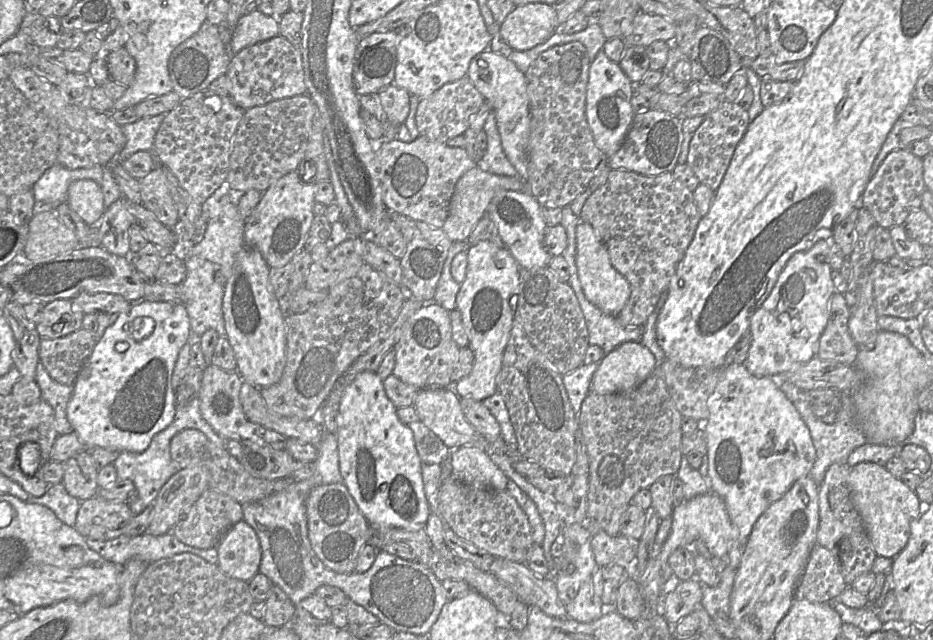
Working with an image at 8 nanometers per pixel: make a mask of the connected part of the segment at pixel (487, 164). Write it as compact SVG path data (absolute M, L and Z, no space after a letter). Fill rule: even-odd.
M494 111L489 113L483 130L487 134L487 149L477 165L492 174L518 177L517 170L504 153Z

